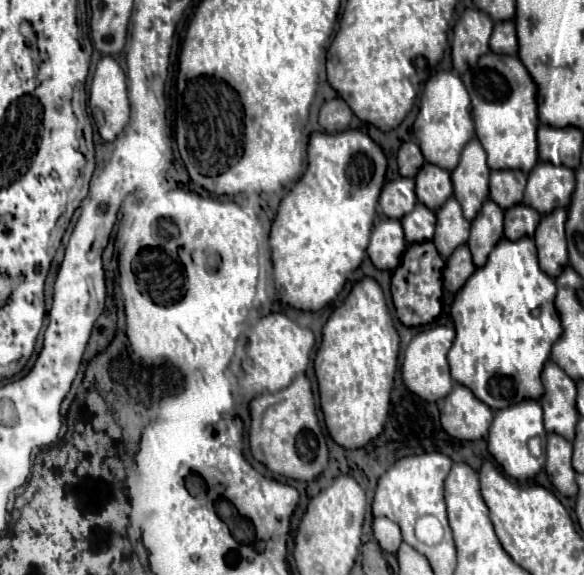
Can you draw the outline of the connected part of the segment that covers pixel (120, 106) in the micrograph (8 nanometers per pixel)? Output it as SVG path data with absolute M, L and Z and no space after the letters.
M103 56L97 64L89 90L89 106L103 140L113 140L129 120L125 74L111 56Z

